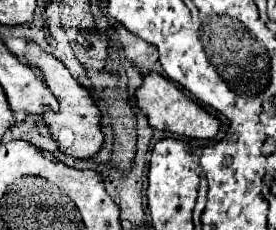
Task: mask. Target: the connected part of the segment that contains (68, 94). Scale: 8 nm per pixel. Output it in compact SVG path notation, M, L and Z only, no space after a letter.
M28 43L26 61L30 65L36 65L46 75L44 79L60 103L60 115L48 115L48 129L50 129L54 141L58 143L58 149L76 159L94 159L98 155L98 151L102 149L104 131L102 131L102 123L100 123L100 109L94 103L92 95L68 73L66 67L62 67L62 63L58 59L40 51L40 47L36 47L34 43Z

